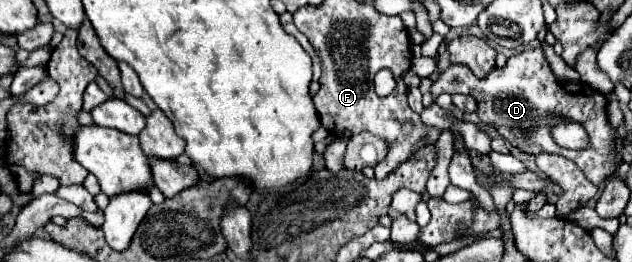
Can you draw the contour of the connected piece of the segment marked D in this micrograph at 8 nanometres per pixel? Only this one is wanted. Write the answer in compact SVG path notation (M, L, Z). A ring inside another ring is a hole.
M527 50L521 54L513 54L505 68L495 68L493 72L487 74L487 78L477 80L473 72L463 64L453 64L449 66L439 80L435 80L431 94L437 98L441 92L447 94L473 94L477 100L477 114L483 124L491 124L493 128L499 130L503 140L507 140L511 146L517 146L519 150L525 150L529 154L541 154L541 152L555 152L561 156L567 156L573 160L583 174L587 176L589 182L599 186L605 180L605 174L613 170L613 158L609 158L611 150L611 138L613 132L609 130L609 120L605 112L605 98L601 92L591 88L589 84L583 84L581 80L577 82L559 82L551 68L549 62L543 56L543 50ZM543 114L565 114L567 118L581 122L583 128L589 134L589 148L581 152L573 152L567 148L561 148L553 142L549 136L547 124L543 120Z

